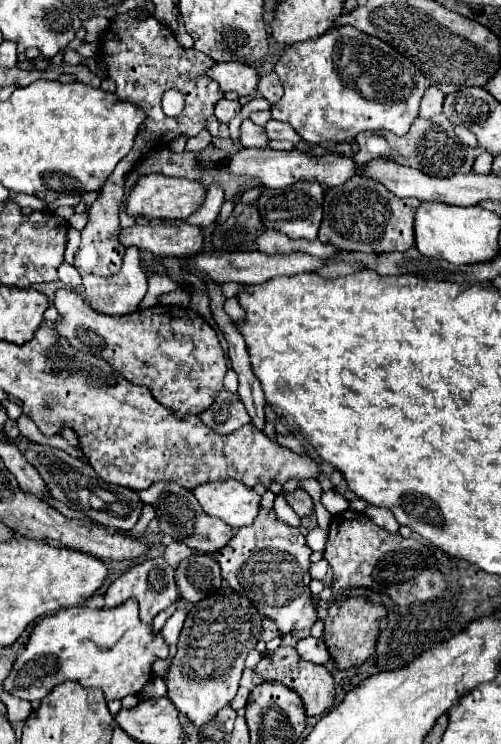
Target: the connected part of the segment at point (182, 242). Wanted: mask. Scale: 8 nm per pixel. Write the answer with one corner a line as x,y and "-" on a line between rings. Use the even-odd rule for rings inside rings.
136,225
120,233
120,243
152,251
156,257
192,257
204,247
204,233
192,225

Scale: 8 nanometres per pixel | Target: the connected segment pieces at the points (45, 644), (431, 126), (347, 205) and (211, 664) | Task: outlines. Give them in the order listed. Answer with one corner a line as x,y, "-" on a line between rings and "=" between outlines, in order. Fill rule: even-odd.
126,601
114,609
90,609
90,607
70,607
56,615
44,617
32,631
26,651
16,659
10,677
4,681
4,689
16,697
34,701
46,697
56,685
64,681
80,681
84,687
100,687
106,701
124,699
126,695
138,695
142,687
152,679
152,665
158,659
168,659
168,643
162,633
154,633
152,625
140,621
138,601
=
436,115
432,119
418,117
404,137
398,137
386,131
382,131
380,135
372,131
364,131
356,137
356,143
358,143
358,153
354,155
356,163
364,163
364,161
386,155
386,157
392,157
396,163
420,169
422,173
430,177
452,177
454,173
470,173
474,159
478,155
476,147
466,147
454,135
454,129
450,127
450,121
444,115
=
354,175
340,187
326,189
324,197
324,219
320,225
318,239
334,245
340,251
362,251
362,253
384,253
384,251
408,251
414,247
414,213
420,205
418,199
398,199
382,183
=
222,585
210,597
194,603
180,633
178,651
168,673
168,699
194,725
204,725
214,719
218,709
226,707
236,691
244,669
246,655
256,647
262,633
264,617
240,593

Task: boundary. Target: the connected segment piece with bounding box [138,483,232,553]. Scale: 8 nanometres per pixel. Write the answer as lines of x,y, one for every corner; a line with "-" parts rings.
154,483
148,489
138,491
138,495
140,495
144,505
152,505
156,509
156,521
158,521
160,533
162,535
170,535
172,539
192,547
194,551
216,553
232,537
232,529
224,521
206,515
202,511
202,507
198,505
194,493
184,489
184,487
180,487
178,483

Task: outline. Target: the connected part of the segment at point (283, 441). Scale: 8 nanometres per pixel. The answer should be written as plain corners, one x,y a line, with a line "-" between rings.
276,432
276,440
280,445
284,447
287,446
296,453
305,453
305,449
300,443
300,441
292,434
284,436

